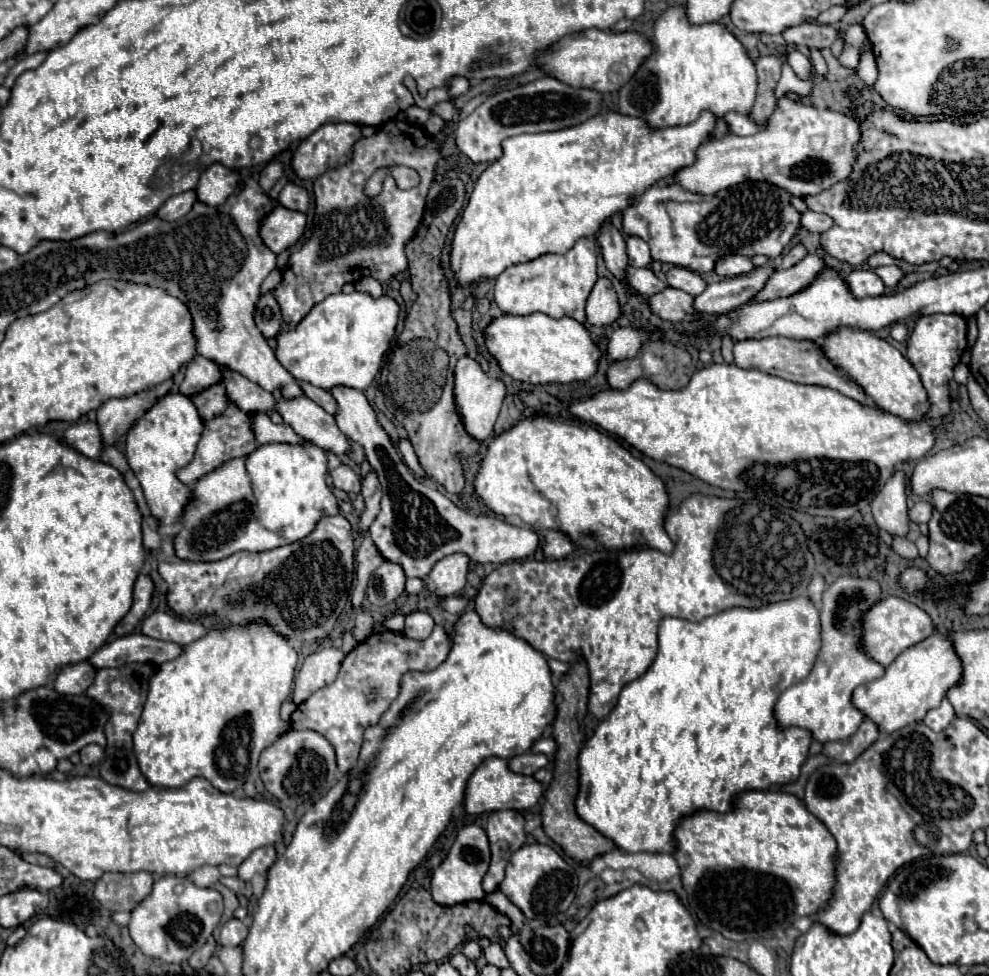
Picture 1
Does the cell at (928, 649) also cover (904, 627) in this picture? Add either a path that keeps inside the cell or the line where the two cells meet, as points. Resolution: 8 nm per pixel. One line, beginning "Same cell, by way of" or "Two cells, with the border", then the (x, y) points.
Two cells, with the border (885, 668), (889, 667), (898, 658), (898, 655), (904, 653), (906, 649), (921, 643), (926, 637), (930, 637), (937, 630)

